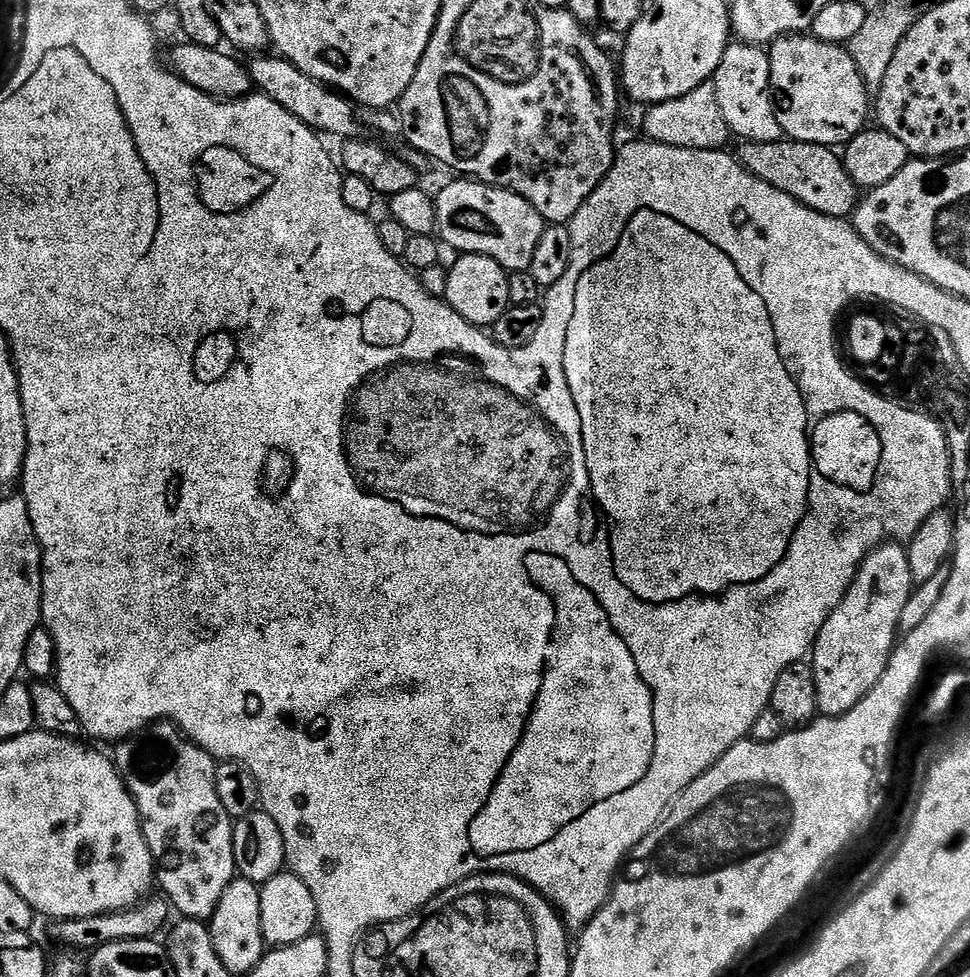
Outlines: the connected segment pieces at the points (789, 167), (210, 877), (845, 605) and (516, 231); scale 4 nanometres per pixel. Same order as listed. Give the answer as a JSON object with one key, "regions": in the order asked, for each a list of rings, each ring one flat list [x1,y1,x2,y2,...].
{"regions":[[[783,139,778,142,744,142,739,145,740,165,762,182,790,194,810,210,818,214,833,216,839,220,851,217,858,203,858,189,850,174,844,169,843,159,836,156,827,144,811,144,797,140]],[[171,722,150,724,135,736,119,741,115,748,116,769,120,771,128,792,136,800,144,837,150,846,152,860,156,863,155,883,161,888,159,891,175,911,176,908,180,911,181,917,211,921,222,894,226,894,226,886,230,886,230,882,238,876,232,849,234,821,226,814,226,810,222,810,222,802,218,802,217,761]],[[903,543,882,544,860,563,860,569,852,580,850,590,842,598,839,606,830,614,830,618,826,618,816,639,816,645,812,647,810,653,812,673,818,690,820,716,846,714,851,708,858,706,858,702,862,702,862,698,866,698,866,694,870,694,870,690,874,690,874,686,878,686,892,657,892,649,898,643,902,609,905,608,913,587,908,549]],[[456,178,453,184,448,184,440,193,435,193,436,202,436,232,445,245,456,251,456,254,471,254,474,256,489,256,494,258,509,273,527,272,534,262,534,250,538,250,538,240,542,238,546,222,526,198,509,192,507,188,496,188,492,184,482,184,471,178]]]}

